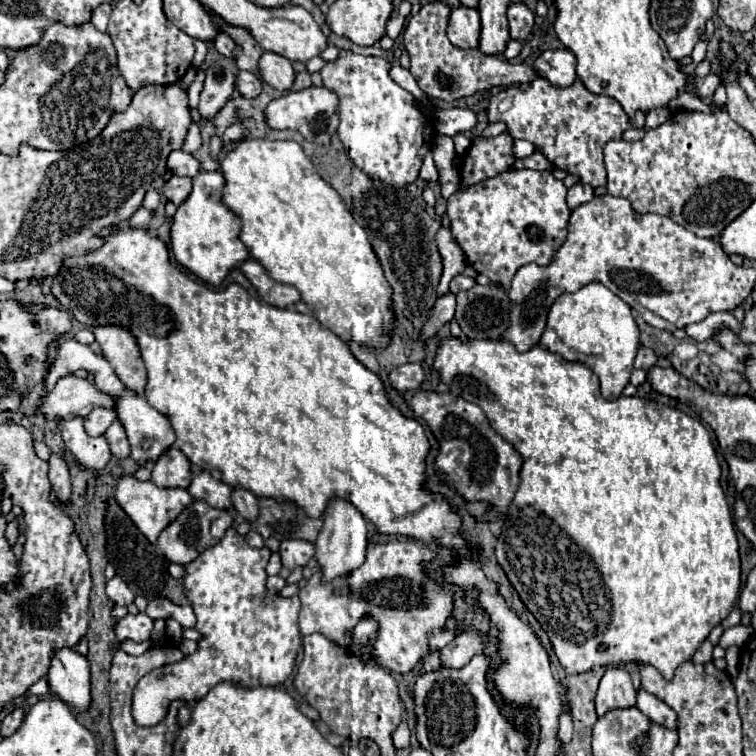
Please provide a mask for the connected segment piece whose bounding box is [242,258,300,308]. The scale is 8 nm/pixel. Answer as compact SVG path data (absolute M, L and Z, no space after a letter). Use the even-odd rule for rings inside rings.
M252 258L242 264L242 272L252 282L252 286L258 290L262 300L268 302L270 306L288 308L288 306L292 306L292 304L296 304L300 300L300 292L294 286L272 280L266 274L266 270Z

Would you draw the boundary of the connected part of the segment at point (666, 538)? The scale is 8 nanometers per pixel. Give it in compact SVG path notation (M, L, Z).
M446 338L442 340L440 348L438 348L438 356L436 356L436 364L434 364L438 370L440 370L440 376L442 376L442 382L450 386L450 392L460 396L462 392L462 398L468 400L468 402L474 402L478 404L484 412L486 412L486 418L490 420L490 426L504 438L508 440L518 452L520 456L524 458L524 466L522 466L522 472L520 472L520 488L508 508L508 516L504 520L504 526L502 526L502 534L498 536L498 544L496 544L496 558L500 562L500 566L506 570L506 576L508 580L512 582L512 586L518 590L522 602L526 604L526 608L538 618L538 622L542 624L542 628L546 630L546 634L550 636L552 640L552 646L554 646L554 652L562 664L562 668L568 672L568 674L580 674L580 672L588 672L592 666L614 666L614 664L628 664L628 662L636 662L636 664L652 664L654 668L658 668L658 672L666 678L666 680L672 680L674 676L674 670L690 660L696 652L696 648L700 648L700 644L708 638L710 630L714 626L718 626L728 614L730 610L734 608L736 600L738 600L738 594L740 594L740 554L738 554L738 540L736 540L736 530L734 530L734 524L732 524L732 516L730 516L730 508L726 506L726 498L724 498L724 492L720 488L720 464L718 464L718 458L716 458L716 452L714 452L714 446L710 442L710 434L708 430L704 428L704 424L696 418L690 418L688 414L676 410L676 408L670 408L670 406L662 406L654 400L648 400L648 398L628 398L628 396L620 396L618 400L602 400L602 394L600 394L600 388L598 388L598 376L584 364L580 362L568 362L564 360L562 356L558 354L552 354L548 350L544 350L542 346L536 346L528 352L516 352L516 348L510 344L510 342L490 342L490 340L468 340L468 342L460 342L458 338Z

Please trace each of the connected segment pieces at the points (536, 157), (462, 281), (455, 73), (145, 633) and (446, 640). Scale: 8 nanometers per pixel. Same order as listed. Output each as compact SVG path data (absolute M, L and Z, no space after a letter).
M534 152L532 156L526 156L526 158L518 158L516 164L512 164L510 170L524 170L524 168L532 168L532 170L554 170L554 166L540 152Z
M458 274L458 276L450 282L450 290L456 294L456 292L460 292L460 290L468 290L468 288L472 288L474 284L476 284L474 278L469 278L468 276L464 276L464 274Z
M446 2L424 4L418 14L410 16L404 30L404 48L408 50L412 62L410 72L428 96L452 102L464 96L472 96L478 90L488 90L492 86L524 84L538 78L538 72L528 64L508 64L506 60L498 56L486 56L480 50L456 48L446 36L450 12L452 6Z
M140 612L140 614L126 614L124 618L120 618L116 622L116 638L122 642L122 640L136 640L136 642L144 642L150 638L150 632L152 632L152 626L154 626L154 620Z
M435 631L428 637L430 653L434 653L448 645L456 634L453 631Z

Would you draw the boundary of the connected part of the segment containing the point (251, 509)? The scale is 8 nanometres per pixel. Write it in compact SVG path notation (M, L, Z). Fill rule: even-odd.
M234 488L232 490L232 504L244 516L244 520L254 522L258 518L258 512L260 512L258 510L258 498L252 492L248 492L244 488Z

